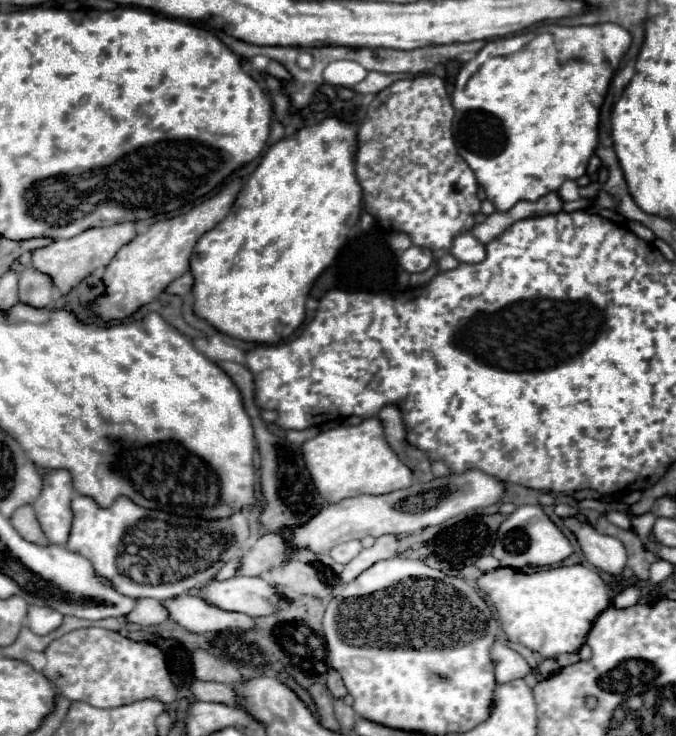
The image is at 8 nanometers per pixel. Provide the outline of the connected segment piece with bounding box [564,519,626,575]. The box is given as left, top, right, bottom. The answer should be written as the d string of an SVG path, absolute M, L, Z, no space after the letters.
M566 519L564 523L576 535L584 557L590 565L612 575L622 573L622 569L626 567L626 549L622 541L610 535L602 535L592 525L580 523L576 519Z

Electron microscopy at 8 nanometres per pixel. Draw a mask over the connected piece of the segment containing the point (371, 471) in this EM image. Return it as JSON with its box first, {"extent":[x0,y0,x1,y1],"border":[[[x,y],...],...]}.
{"extent":[302,419,414,503],"border":[[[366,419],[360,425],[340,425],[322,431],[302,445],[302,457],[306,461],[306,469],[310,469],[314,487],[328,503],[338,503],[360,493],[384,495],[406,489],[414,483],[410,469],[386,445],[386,439],[382,437],[382,423],[378,419]]]}

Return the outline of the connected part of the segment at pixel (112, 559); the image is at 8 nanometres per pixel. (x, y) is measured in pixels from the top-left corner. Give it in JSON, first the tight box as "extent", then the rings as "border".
{"extent":[68,495,250,599],"border":[[[78,495],[72,499],[74,523],[68,539],[68,549],[86,557],[98,577],[106,577],[118,589],[118,593],[140,599],[140,597],[154,597],[154,599],[168,599],[176,597],[192,587],[198,587],[212,579],[224,563],[234,559],[246,545],[250,537],[250,527],[246,513],[232,513],[226,521],[202,521],[192,517],[188,523],[184,517],[172,517],[166,511],[158,509],[144,509],[130,501],[128,497],[118,497],[110,507],[100,507],[92,497]]]}

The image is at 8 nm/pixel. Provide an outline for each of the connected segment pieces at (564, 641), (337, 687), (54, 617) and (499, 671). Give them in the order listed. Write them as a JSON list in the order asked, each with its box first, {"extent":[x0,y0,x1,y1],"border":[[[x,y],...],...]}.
[{"extent":[476,565,610,659],"border":[[[586,565],[556,567],[536,573],[500,567],[484,573],[476,585],[494,605],[506,639],[540,653],[544,659],[552,659],[560,653],[576,653],[584,645],[594,619],[610,607],[608,585]]]},{"extent":[328,669,346,697],"border":[[[330,669],[330,673],[328,673],[328,689],[334,697],[344,697],[346,695],[344,681],[342,681],[342,677],[338,677],[338,671],[334,671],[334,669]]]},{"extent":[28,605,64,635],"border":[[[36,605],[28,609],[28,627],[38,635],[52,633],[62,623],[62,619],[64,615],[58,613],[56,609],[46,609],[46,607],[36,607]]]},{"extent":[490,641,532,683],"border":[[[496,641],[492,645],[490,657],[494,661],[494,675],[498,683],[506,683],[506,681],[514,681],[514,679],[522,679],[526,677],[532,669],[530,665],[524,661],[522,655],[518,655],[516,651],[512,651],[506,643]]]}]

